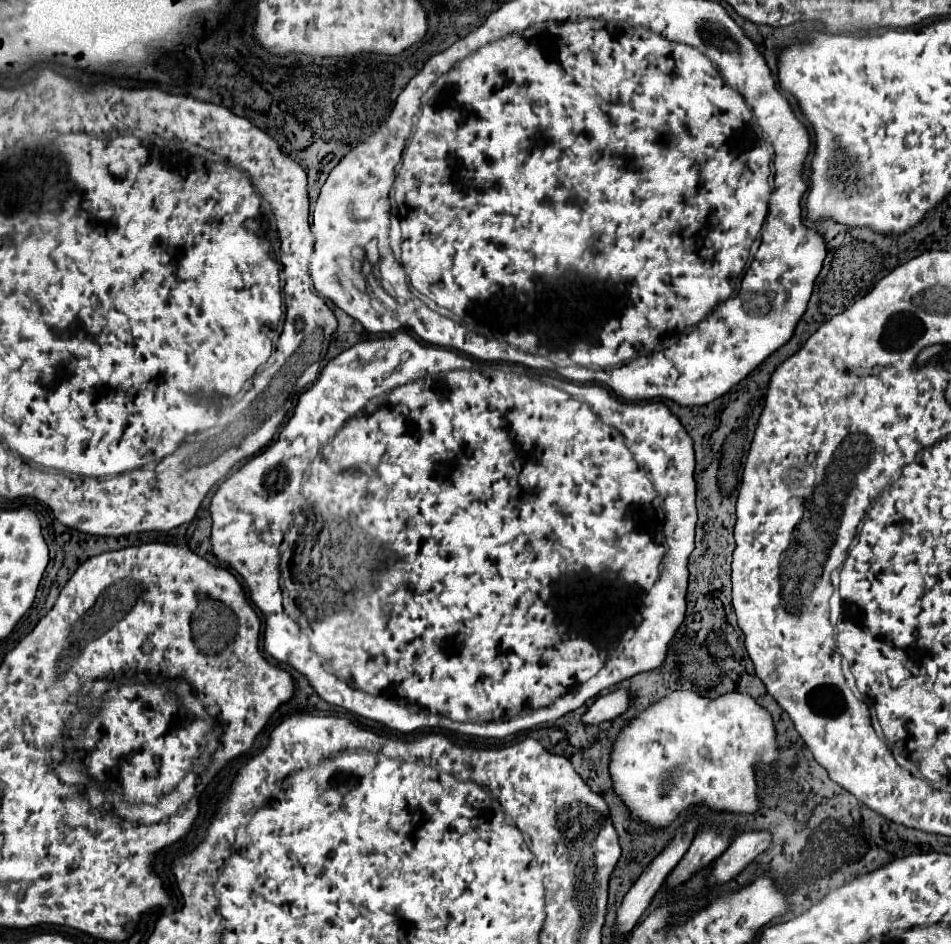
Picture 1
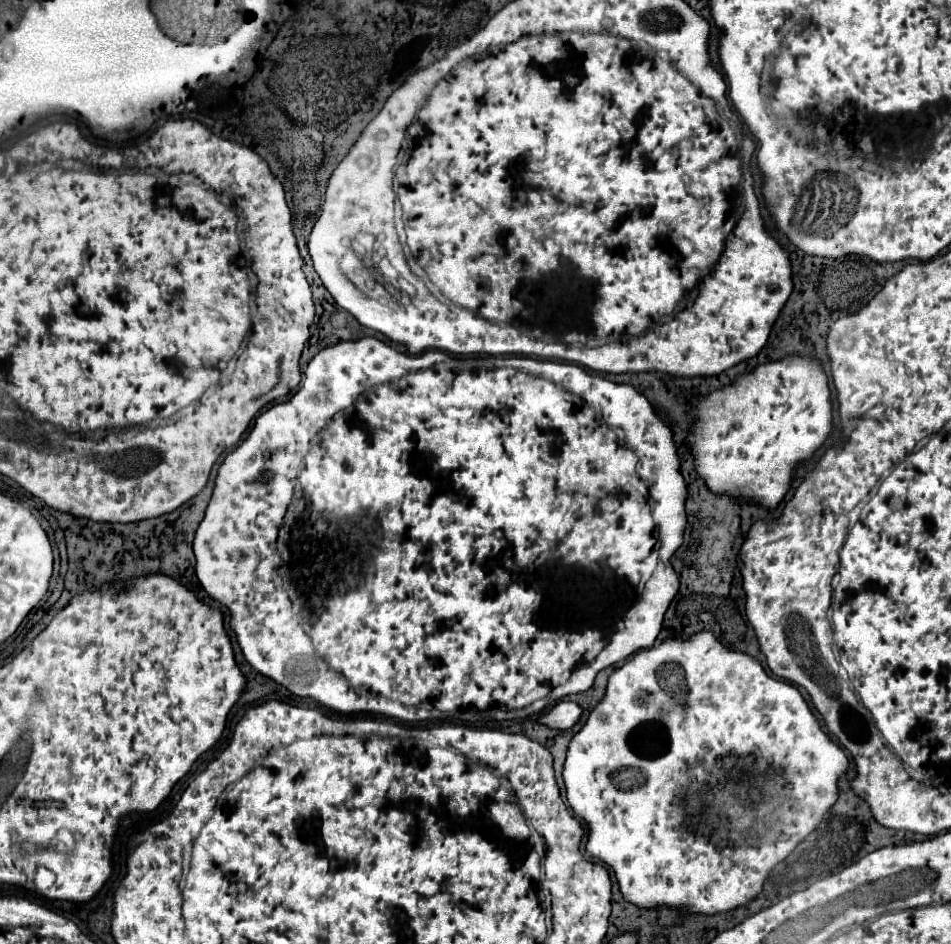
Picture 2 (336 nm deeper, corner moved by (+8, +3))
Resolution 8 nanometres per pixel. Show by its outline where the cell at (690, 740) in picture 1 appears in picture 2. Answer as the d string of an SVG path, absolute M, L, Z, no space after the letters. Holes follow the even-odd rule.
M702 631L688 639L684 637L668 639L658 647L640 651L610 675L606 697L596 705L586 725L572 737L568 745L568 757L564 763L564 783L566 783L568 805L574 809L578 817L582 817L588 823L590 829L590 837L586 845L588 853L594 859L600 859L614 869L620 891L626 897L626 901L632 901L638 907L662 907L662 905L686 907L692 913L714 915L744 905L760 893L762 883L768 877L768 871L784 861L798 843L804 840L810 831L814 831L814 827L820 823L824 813L832 807L832 803L836 803L838 799L836 783L838 777L846 773L846 769L848 769L846 753L834 741L830 741L830 737L820 729L818 719L812 715L804 697L794 685L790 685L784 679L770 676L750 655L744 655L740 651L730 651L710 631ZM708 777L710 777L710 788L715 788L720 783L724 786L724 789L718 787L716 791L712 791L714 794L710 794L710 807L706 807L700 801L700 795L708 785ZM686 795L688 797L692 795L694 801L698 801L702 807L686 809L684 807ZM690 815L692 815L692 823L690 827L686 827ZM700 817L710 819L710 827L700 825Z

